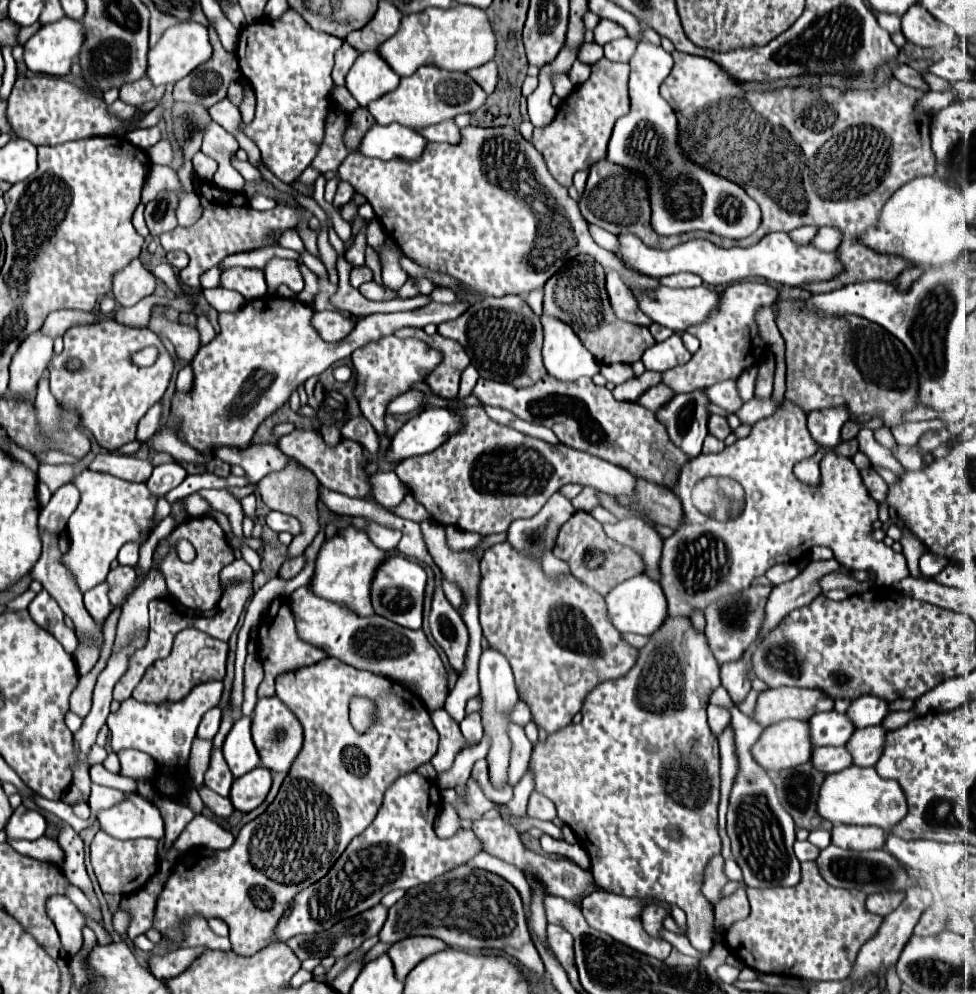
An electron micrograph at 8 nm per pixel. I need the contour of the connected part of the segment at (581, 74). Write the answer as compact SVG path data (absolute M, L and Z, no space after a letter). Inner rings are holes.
M576 60L576 62L572 64L568 76L570 76L570 82L572 82L574 86L580 86L580 84L584 84L584 82L590 78L590 74L592 74L592 66Z

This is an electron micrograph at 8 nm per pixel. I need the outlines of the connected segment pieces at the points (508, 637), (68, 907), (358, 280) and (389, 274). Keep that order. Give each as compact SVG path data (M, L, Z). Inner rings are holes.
M506 542L494 544L484 552L480 570L482 592L478 596L478 602L484 636L492 648L500 650L508 658L520 698L530 706L532 716L546 732L554 732L570 724L574 714L582 710L586 696L598 684L622 678L636 664L638 648L630 646L622 638L608 616L604 598L592 592L584 582L578 582L574 576L560 578L558 582L550 580L536 560L516 554L512 546L506 546Z
M66 896L48 898L46 912L60 934L64 950L70 956L76 956L83 945L82 929L86 925L82 913Z
M367 267L353 268L350 273L350 284L354 288L359 288L359 286L365 282L373 280L373 272Z
M386 242L382 244L378 254L380 254L380 260L382 260L381 275L383 284L389 289L399 290L408 280L408 274L400 266L402 254Z

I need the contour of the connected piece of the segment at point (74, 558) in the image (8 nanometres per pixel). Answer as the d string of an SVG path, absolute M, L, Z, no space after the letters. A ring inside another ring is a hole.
M82 470L72 478L72 484L80 490L80 504L68 520L70 548L62 556L62 564L74 576L80 592L86 592L106 578L110 562L126 542L140 542L150 534L156 497L145 483L116 480L112 474L94 470Z

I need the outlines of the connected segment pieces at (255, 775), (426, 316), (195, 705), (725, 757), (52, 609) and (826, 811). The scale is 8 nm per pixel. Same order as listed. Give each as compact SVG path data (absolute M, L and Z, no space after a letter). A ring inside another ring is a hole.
M264 766L254 768L252 772L234 780L230 790L232 806L240 812L250 812L258 808L266 800L270 786L272 786L272 772L266 770Z
M262 296L248 304L244 304L236 312L222 312L218 314L220 332L218 336L206 344L200 346L198 354L192 360L192 370L196 378L196 386L192 388L192 394L174 394L172 398L172 414L180 418L180 434L184 434L184 440L194 446L200 452L212 452L218 446L236 446L246 448L258 428L258 424L268 418L274 410L282 408L282 404L290 398L292 392L298 390L310 376L322 374L326 368L330 368L334 362L348 358L356 348L362 348L374 340L380 340L384 336L392 336L398 328L424 328L428 324L442 324L446 320L458 318L468 304L458 302L456 306L440 306L440 304L426 304L422 308L410 310L410 312L392 312L392 314L370 314L362 316L356 328L350 336L338 342L326 342L318 334L318 330L312 326L314 310L294 298L282 298L282 296Z
M204 682L198 684L186 698L178 702L138 702L134 698L128 698L122 702L120 710L108 716L108 728L110 728L110 744L114 752L122 748L134 748L150 754L156 764L156 786L162 788L162 792L168 798L178 796L176 786L186 786L186 760L190 754L192 740L196 736L198 724L202 722L202 716L212 708L218 706L222 700L224 684L222 682Z
M726 728L724 734L718 738L720 740L720 838L722 838L722 856L732 858L730 850L730 838L726 834L726 806L728 806L728 796L732 782L736 778L736 752L732 746L732 730Z
M42 590L30 602L28 612L30 612L30 616L32 616L32 620L36 624L40 624L48 632L52 632L62 642L62 646L68 654L74 654L76 648L78 648L78 638L75 630L68 628L64 624L64 612L60 610L60 606L56 604L56 600L46 590Z
M850 766L842 772L828 774L824 786L820 788L818 798L820 816L834 824L862 824L862 826L880 826L890 832L906 814L908 804L906 796L896 780L880 778L876 768Z

